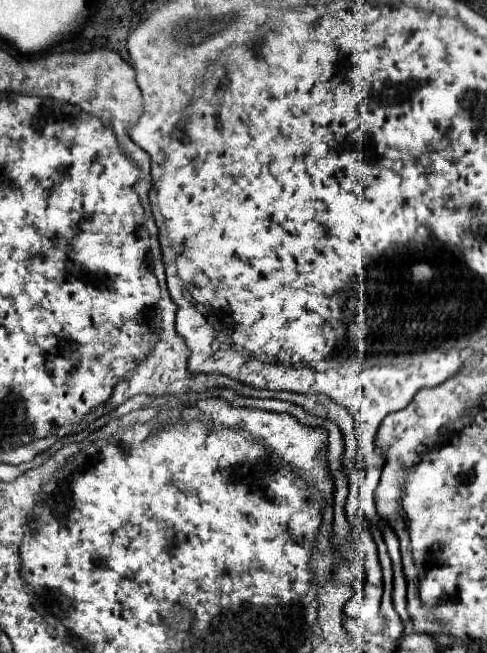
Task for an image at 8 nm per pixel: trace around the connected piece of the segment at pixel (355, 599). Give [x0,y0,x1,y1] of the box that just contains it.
[345,591,363,617]

